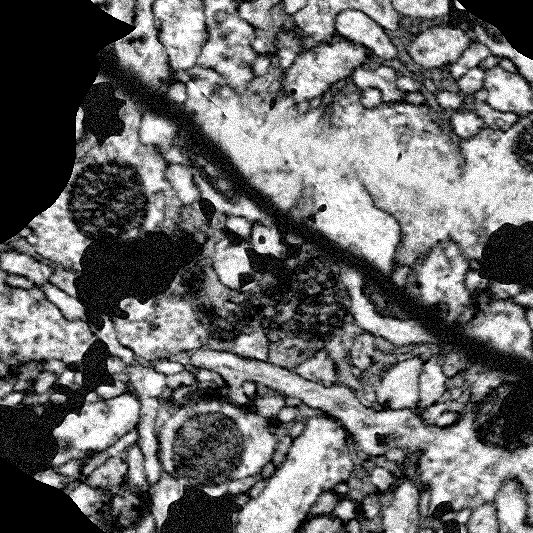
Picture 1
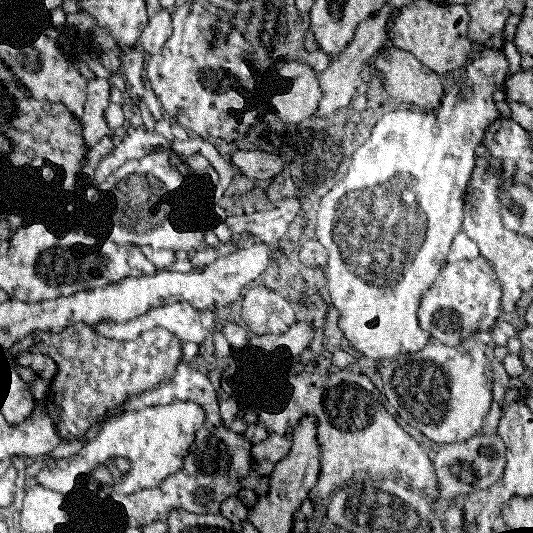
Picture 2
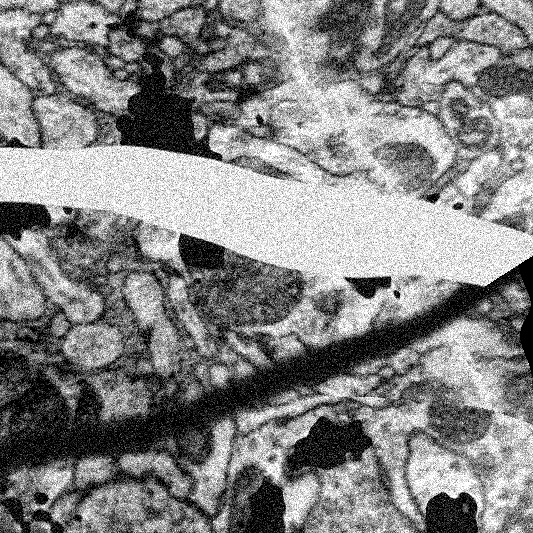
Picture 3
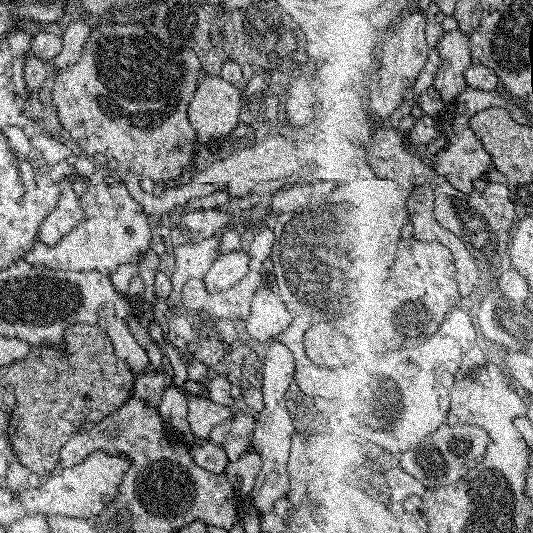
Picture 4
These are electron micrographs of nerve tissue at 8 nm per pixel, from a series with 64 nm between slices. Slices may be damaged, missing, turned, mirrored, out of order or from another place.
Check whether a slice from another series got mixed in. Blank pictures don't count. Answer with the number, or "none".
none

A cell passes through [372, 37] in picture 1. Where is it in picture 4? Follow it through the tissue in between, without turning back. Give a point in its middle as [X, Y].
[479, 77]

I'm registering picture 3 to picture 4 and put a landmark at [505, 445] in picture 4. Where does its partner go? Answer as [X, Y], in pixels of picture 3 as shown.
[461, 57]

